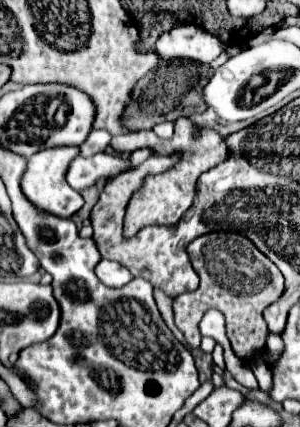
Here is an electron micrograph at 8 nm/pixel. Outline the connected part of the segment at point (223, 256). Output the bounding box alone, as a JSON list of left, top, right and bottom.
[173,232,283,360]

